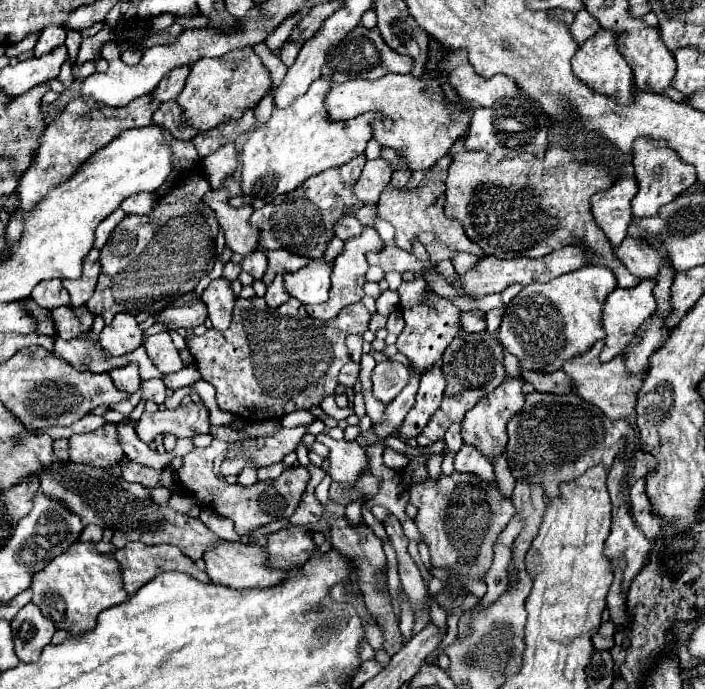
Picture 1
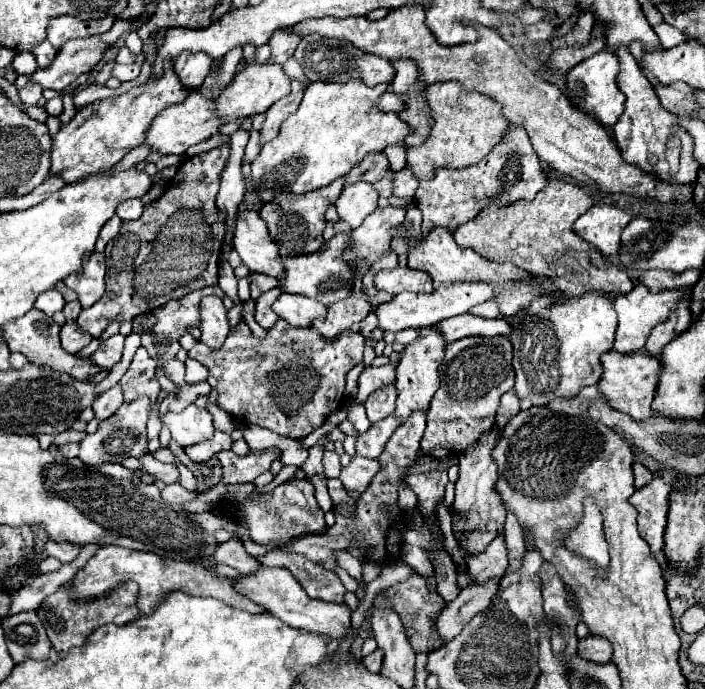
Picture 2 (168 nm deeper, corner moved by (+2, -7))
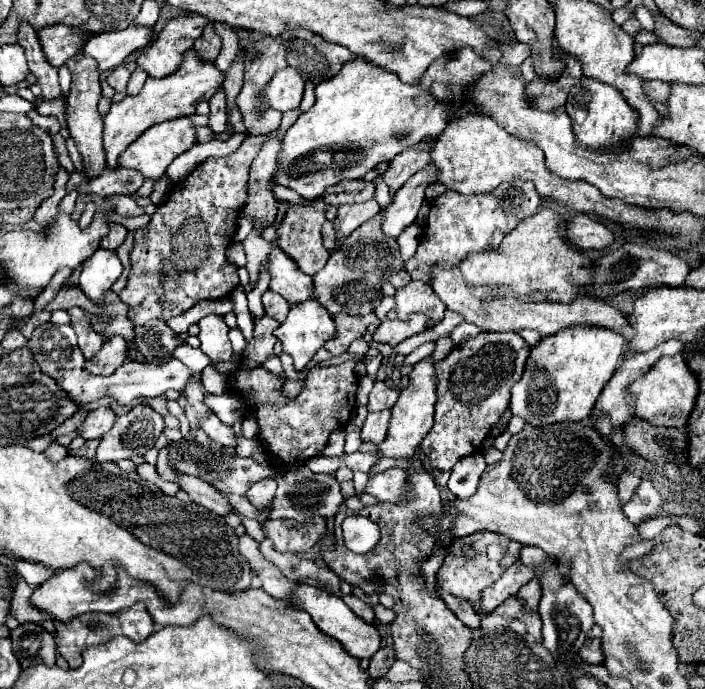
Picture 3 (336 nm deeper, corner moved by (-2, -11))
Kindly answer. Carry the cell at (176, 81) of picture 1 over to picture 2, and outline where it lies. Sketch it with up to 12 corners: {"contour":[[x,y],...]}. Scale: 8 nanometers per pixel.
{"contour":[[182,52],[176,74],[188,88],[202,86],[212,58],[204,52]]}

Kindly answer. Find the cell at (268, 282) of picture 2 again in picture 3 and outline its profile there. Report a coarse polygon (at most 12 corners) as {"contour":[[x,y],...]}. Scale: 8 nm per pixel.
{"contour":[[266,290],[262,294],[266,314],[278,322],[286,318],[288,300]]}

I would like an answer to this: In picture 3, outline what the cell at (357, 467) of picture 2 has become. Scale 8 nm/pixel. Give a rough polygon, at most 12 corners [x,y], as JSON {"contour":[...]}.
{"contour":[[390,468],[372,474],[366,494],[396,502],[406,492],[406,472]]}

